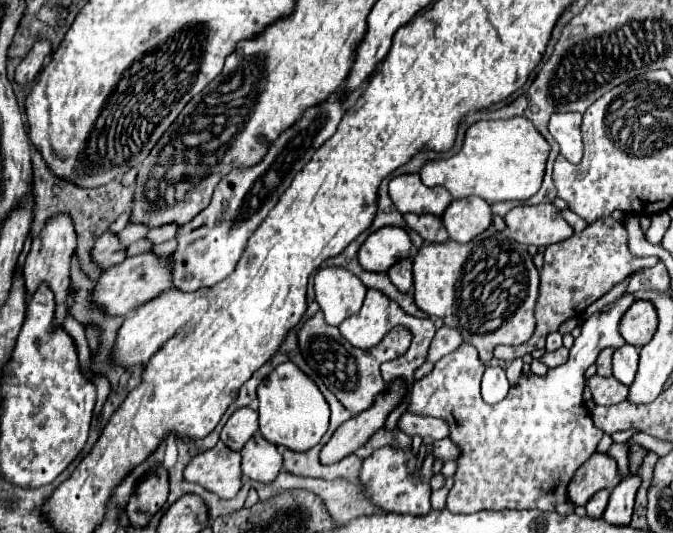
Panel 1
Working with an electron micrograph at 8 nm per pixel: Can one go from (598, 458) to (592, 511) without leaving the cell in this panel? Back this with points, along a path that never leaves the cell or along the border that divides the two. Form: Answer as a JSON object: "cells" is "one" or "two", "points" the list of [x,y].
{"cells":"two","points":[[585,506],[589,502],[589,499],[595,496],[595,493],[601,492],[603,489],[608,488],[612,490]]}

